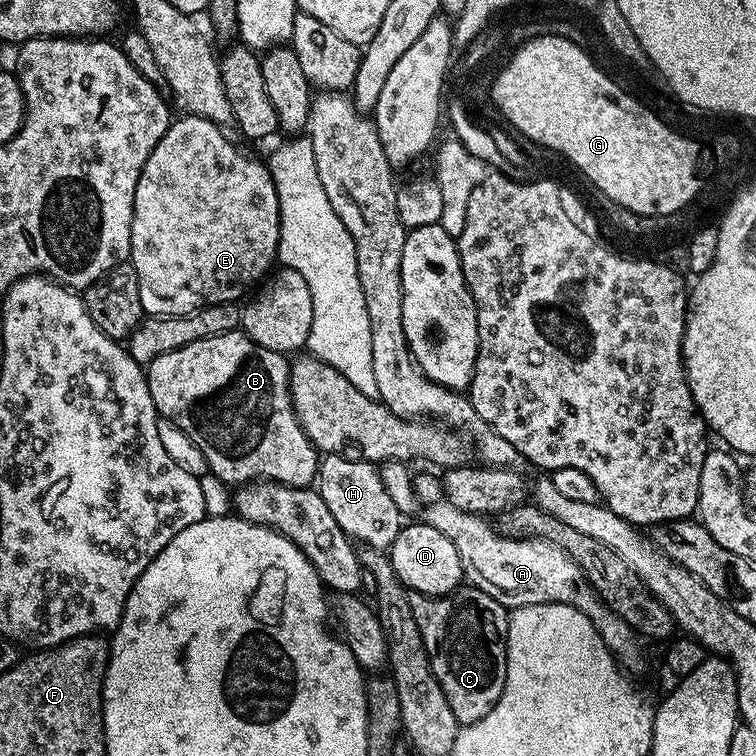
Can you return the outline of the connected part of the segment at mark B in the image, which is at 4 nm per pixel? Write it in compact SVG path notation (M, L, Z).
M237 330L211 336L210 338L202 338L198 342L190 342L190 346L170 350L170 354L162 354L147 365L146 375L157 413L163 419L169 420L175 428L182 430L186 434L186 438L190 438L190 442L194 442L194 446L198 446L198 450L202 450L211 475L217 476L218 479L229 486L250 484L254 480L277 480L278 483L286 486L307 488L318 476L318 450L306 438L306 434L296 417L296 412L292 409L292 395L288 389L289 367L290 360L287 355L260 346L258 342L252 341L243 330Z

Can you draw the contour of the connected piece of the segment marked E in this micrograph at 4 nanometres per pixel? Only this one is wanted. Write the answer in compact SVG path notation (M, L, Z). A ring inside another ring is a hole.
M181 115L181 120L173 119L169 123L166 134L154 146L150 158L146 158L146 166L142 166L142 174L138 178L138 186L134 190L134 206L132 207L132 229L130 230L130 263L138 274L138 298L142 298L145 313L150 316L185 316L205 308L211 304L231 304L239 301L239 296L251 284L259 285L269 275L268 267L278 260L280 251L280 203L268 165L263 159L251 160L243 156L228 141L228 136L221 125L210 122L201 116Z

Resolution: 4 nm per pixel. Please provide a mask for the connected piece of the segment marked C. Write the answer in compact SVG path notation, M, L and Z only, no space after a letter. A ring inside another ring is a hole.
M461 586L447 596L427 596L421 592L409 591L408 597L410 610L414 610L414 622L418 622L418 630L430 653L432 673L442 686L442 694L446 694L446 702L457 725L473 724L475 720L481 720L498 703L504 689L508 661L506 641L509 609L494 602L490 594L482 594L482 590L471 586Z

